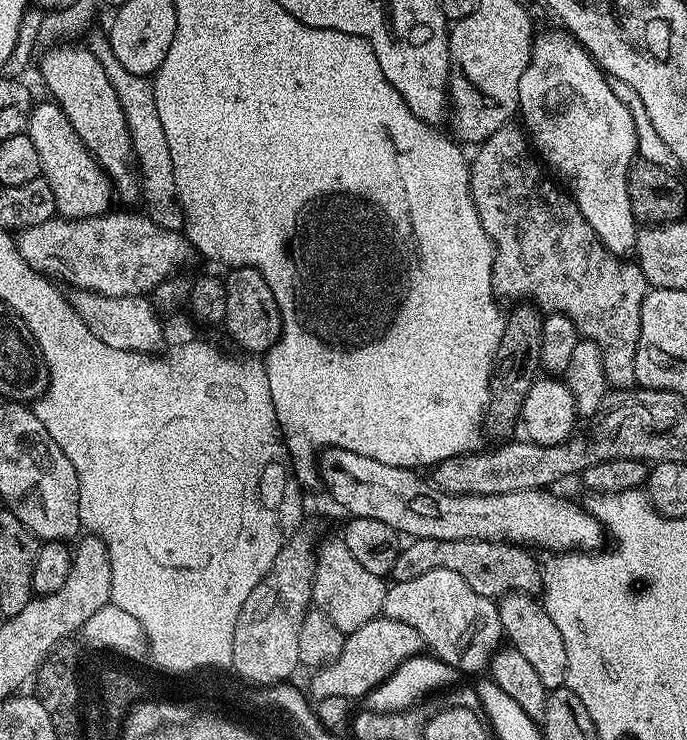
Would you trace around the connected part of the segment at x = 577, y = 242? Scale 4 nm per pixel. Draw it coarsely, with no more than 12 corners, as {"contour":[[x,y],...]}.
{"contour":[[523,127],[481,140],[468,185],[492,291],[561,312],[636,384],[640,265],[544,180]]}

